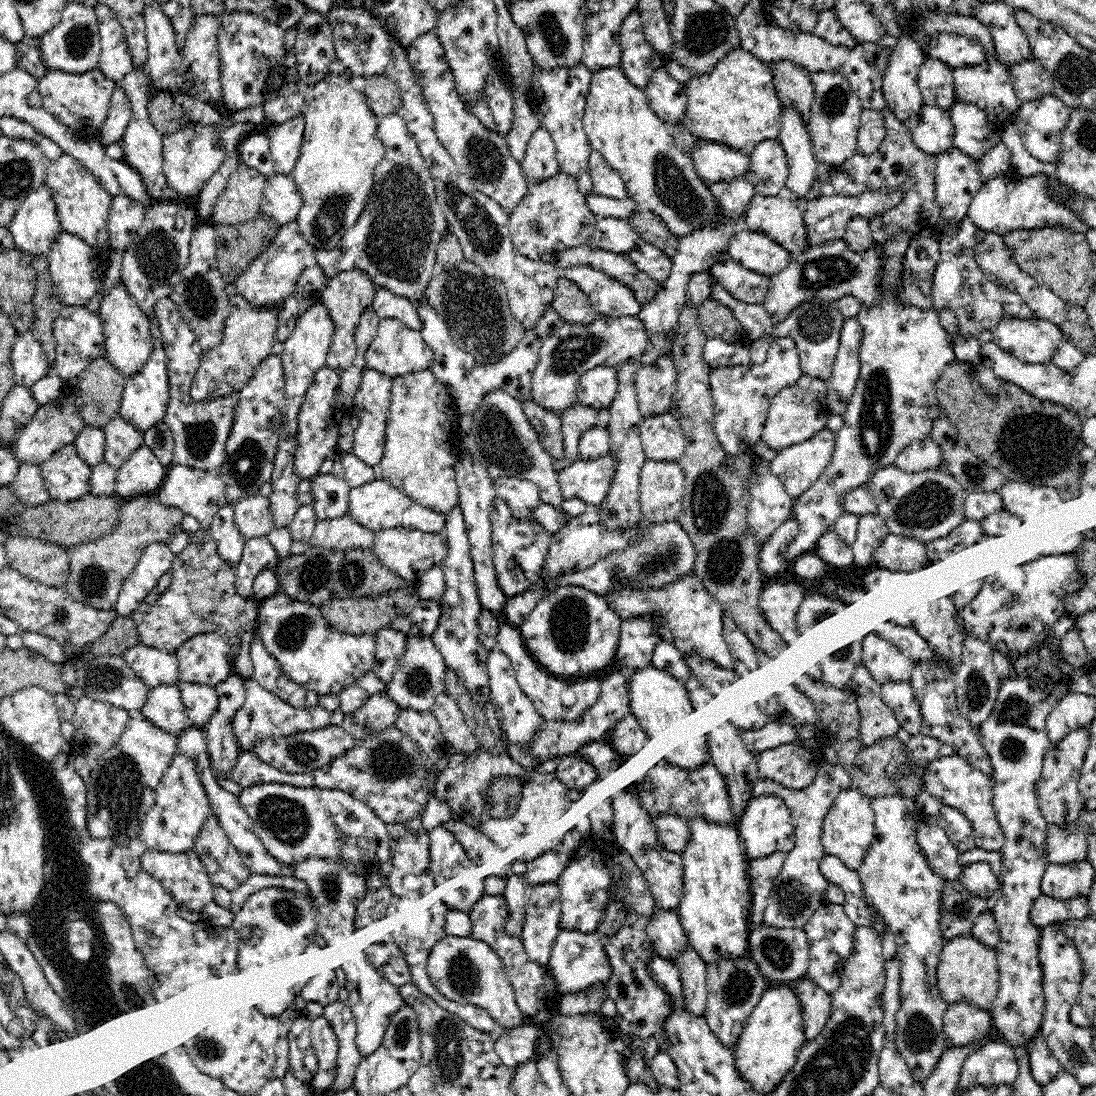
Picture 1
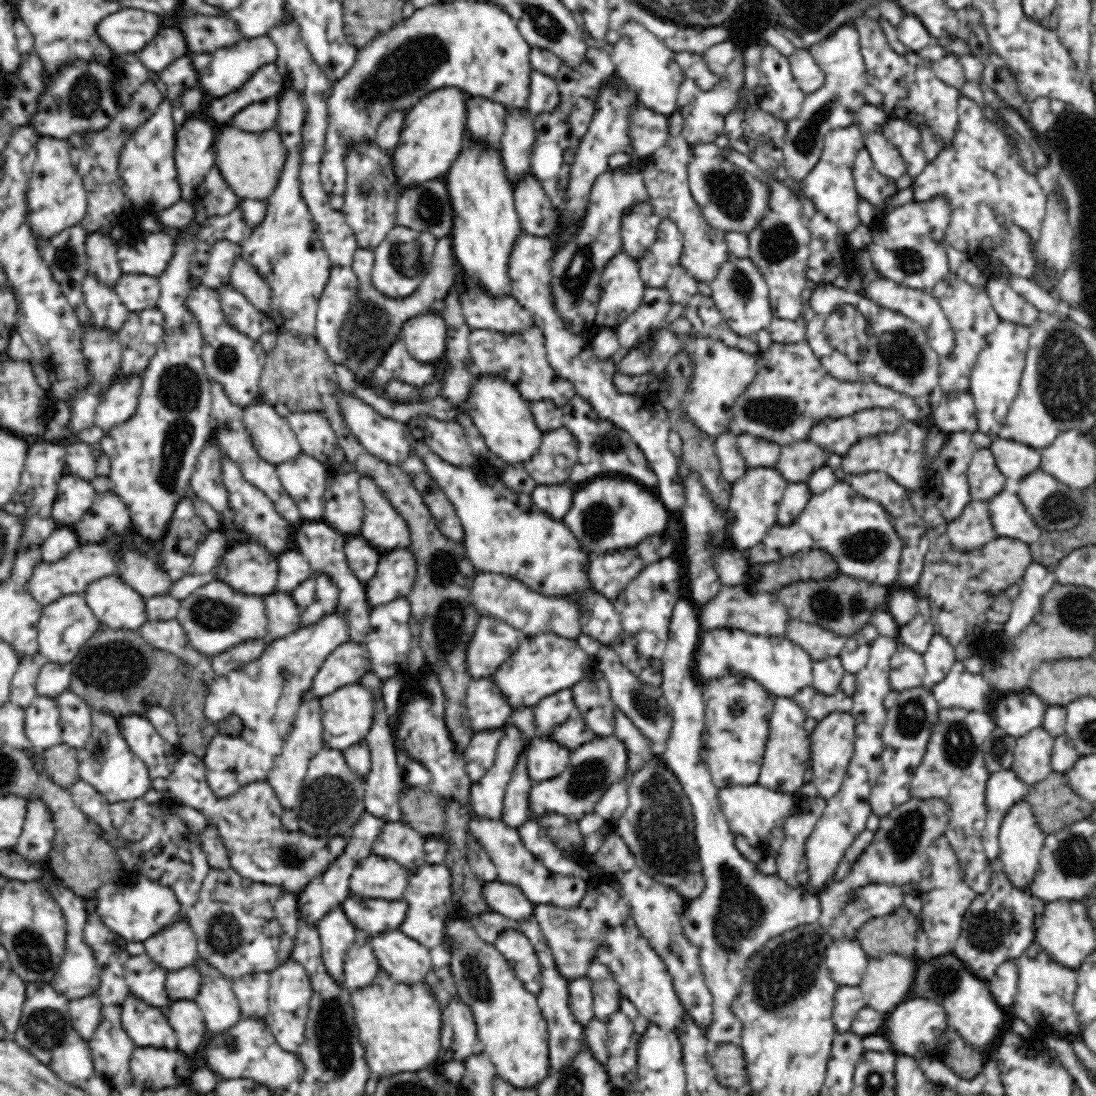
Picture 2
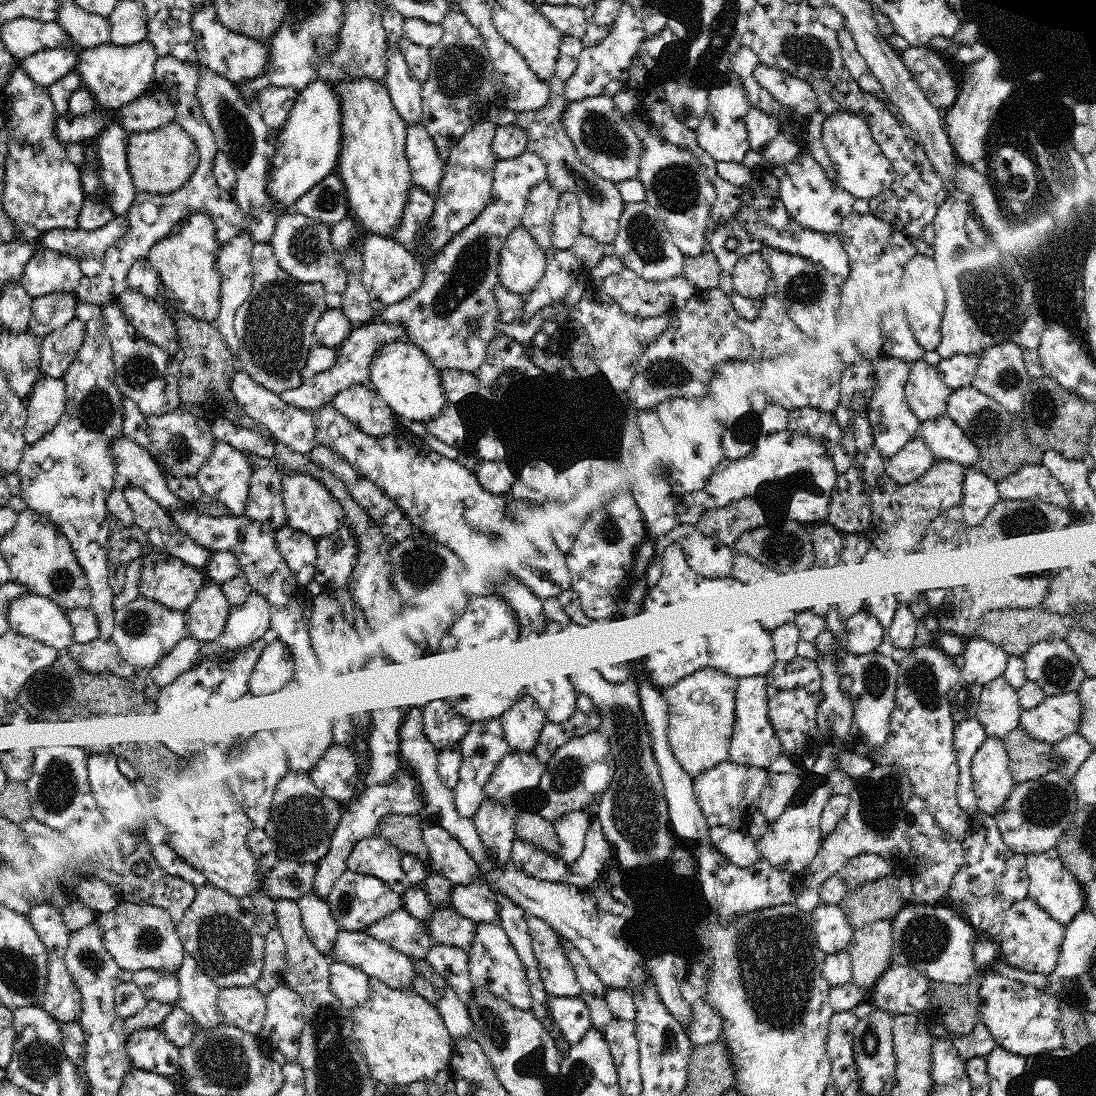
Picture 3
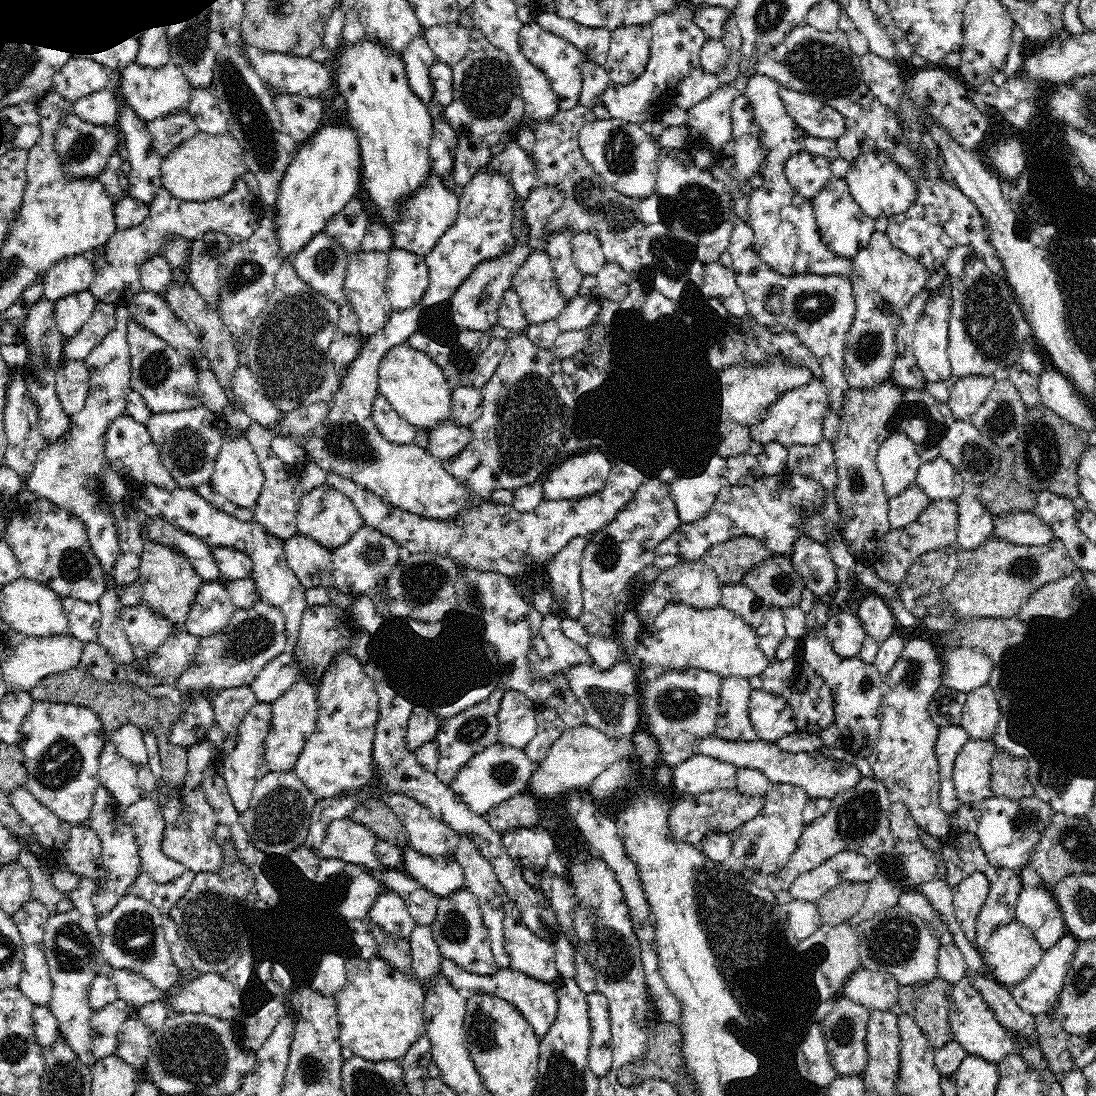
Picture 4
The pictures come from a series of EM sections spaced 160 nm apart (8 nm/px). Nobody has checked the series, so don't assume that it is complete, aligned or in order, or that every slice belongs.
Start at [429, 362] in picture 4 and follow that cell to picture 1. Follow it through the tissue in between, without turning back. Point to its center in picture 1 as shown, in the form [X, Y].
[659, 702]

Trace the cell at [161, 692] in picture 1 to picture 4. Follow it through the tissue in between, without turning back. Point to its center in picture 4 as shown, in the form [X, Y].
[964, 399]

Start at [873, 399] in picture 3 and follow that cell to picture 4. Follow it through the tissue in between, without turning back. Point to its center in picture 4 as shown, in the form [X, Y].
[898, 459]

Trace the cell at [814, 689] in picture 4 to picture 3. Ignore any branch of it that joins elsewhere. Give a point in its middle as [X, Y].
[799, 672]

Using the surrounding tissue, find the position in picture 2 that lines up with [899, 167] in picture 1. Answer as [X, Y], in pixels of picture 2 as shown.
[230, 950]

